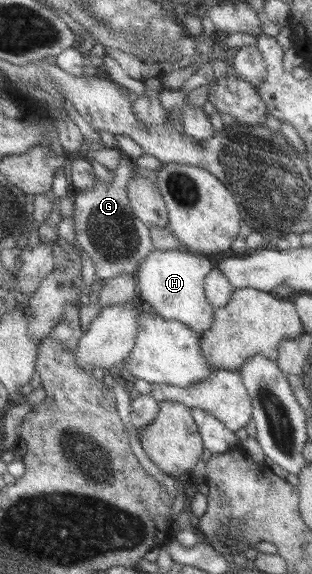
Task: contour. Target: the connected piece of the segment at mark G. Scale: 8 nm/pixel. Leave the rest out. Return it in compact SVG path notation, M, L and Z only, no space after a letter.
M122 156L122 164L115 169L116 177L110 183L98 179L93 190L82 190L74 201L76 242L90 255L96 265L96 280L116 278L124 273L135 274L142 262L154 248L150 230L146 224L132 214L128 184L132 178L134 161Z

